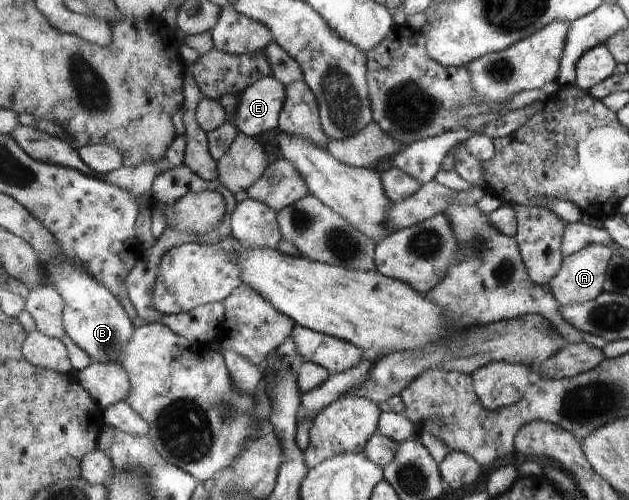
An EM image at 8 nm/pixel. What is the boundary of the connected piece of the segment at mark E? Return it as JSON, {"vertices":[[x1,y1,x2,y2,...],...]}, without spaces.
{"vertices":[[262,76,237,101,232,121,247,136,277,130,281,111,285,107,286,86,278,78]]}

